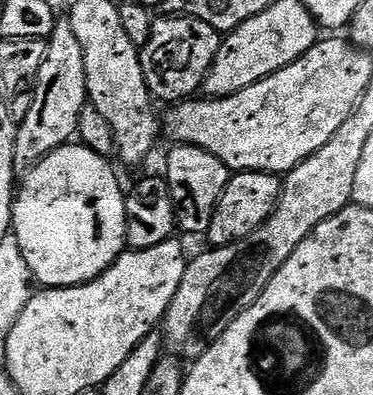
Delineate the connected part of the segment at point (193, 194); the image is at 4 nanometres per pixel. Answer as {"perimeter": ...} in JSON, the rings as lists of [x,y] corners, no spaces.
{"perimeter":[[[176,144],[173,149],[168,156],[166,179],[170,186],[170,198],[174,198],[176,227],[181,233],[207,233],[214,210],[228,185],[230,170],[214,154],[193,144]]]}

